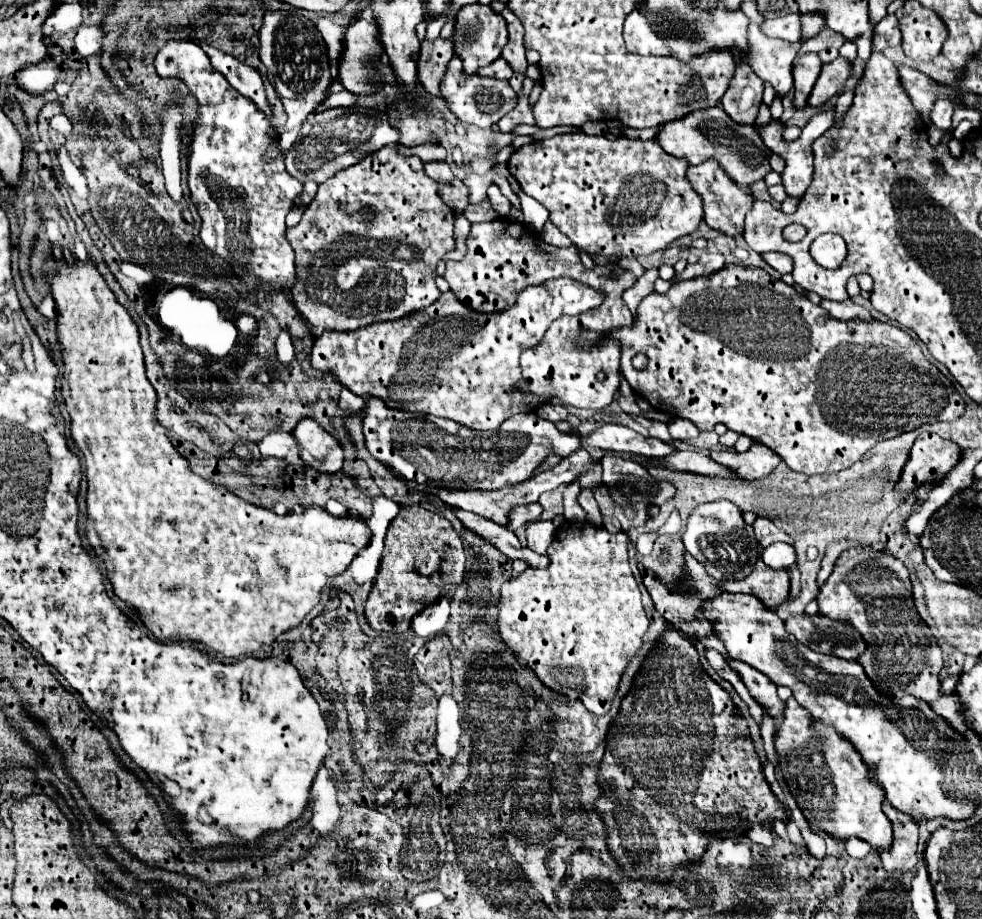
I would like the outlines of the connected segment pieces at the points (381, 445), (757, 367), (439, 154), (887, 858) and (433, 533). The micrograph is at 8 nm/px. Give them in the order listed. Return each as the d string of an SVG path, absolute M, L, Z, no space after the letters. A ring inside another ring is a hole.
M371 396L367 398L365 410L361 410L361 418L365 446L379 462L393 466L407 480L415 480L419 484L453 486L455 480L469 490L499 490L519 484L533 476L533 470L537 470L547 454L553 453L564 458L579 446L633 452L649 458L663 458L673 452L673 448L660 439L641 436L621 424L603 424L587 438L561 434L553 422L541 420L533 412L507 418L497 432L473 432L447 418L391 410L379 398Z
M727 264L723 270L713 272L709 276L699 276L693 280L683 280L671 286L667 294L649 294L637 308L637 316L633 320L633 326L613 330L613 340L619 338L621 344L621 374L629 382L635 394L645 398L653 408L661 408L663 412L671 416L689 418L699 430L713 430L715 424L725 424L729 430L743 434L751 440L757 440L765 446L769 446L785 464L801 474L823 474L823 472L839 472L849 466L853 466L869 448L873 448L879 440L895 438L901 432L915 430L921 424L927 424L931 420L943 420L943 422L955 422L961 418L965 402L955 392L955 386L935 368L931 362L925 360L919 344L901 328L879 322L879 320L837 320L831 318L829 312L825 312L821 306L813 304L809 298L801 296L793 286L787 286L783 280L773 280L765 270L761 268L745 268ZM643 352L649 358L649 364L645 370L635 370L631 366L631 358L635 354Z
M421 144L421 146L415 146L415 148L399 146L399 152L401 154L415 154L415 156L421 158L423 164L427 164L427 162L445 162L447 160L447 150L443 146L437 146L437 144Z
M883 804L885 816L893 822L893 848L889 852L881 852L881 862L887 872L911 872L917 864L917 834L919 826L915 818L903 814Z
M421 505L403 506L387 530L379 574L365 604L365 618L377 632L401 634L423 608L439 598L453 598L463 582L463 574L465 552L451 522Z

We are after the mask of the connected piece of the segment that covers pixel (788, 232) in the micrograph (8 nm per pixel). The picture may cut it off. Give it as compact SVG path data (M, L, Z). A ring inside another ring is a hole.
M792 223L786 226L783 230L783 238L789 240L789 242L799 242L801 238L804 238L807 230L800 224Z

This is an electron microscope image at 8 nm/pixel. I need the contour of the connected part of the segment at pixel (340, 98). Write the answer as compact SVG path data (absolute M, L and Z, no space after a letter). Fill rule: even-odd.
M333 90L333 98L331 100L325 100L325 102L321 102L321 108L349 108L349 106L353 106L357 102L357 96L355 94L351 94L351 92L347 92L347 90Z

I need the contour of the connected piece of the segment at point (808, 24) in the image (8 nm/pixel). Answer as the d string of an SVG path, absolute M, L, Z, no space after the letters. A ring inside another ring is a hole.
M801 14L801 40L803 42L817 36L823 28L825 24L821 22L821 18L817 18L817 14Z

